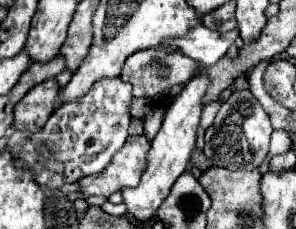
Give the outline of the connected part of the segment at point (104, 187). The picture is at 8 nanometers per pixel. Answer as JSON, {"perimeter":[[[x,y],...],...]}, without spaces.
{"perimeter":[[[133,135],[127,145],[111,159],[109,167],[101,175],[87,175],[81,179],[83,195],[109,197],[123,187],[135,187],[145,171],[145,155],[149,153],[151,141],[145,135]]]}

